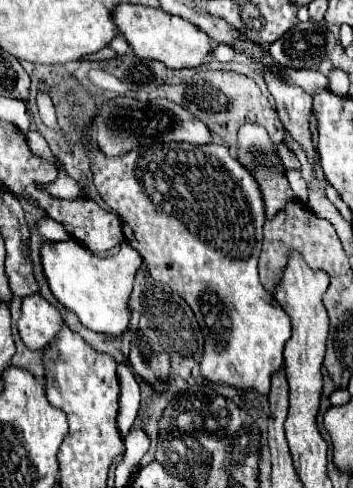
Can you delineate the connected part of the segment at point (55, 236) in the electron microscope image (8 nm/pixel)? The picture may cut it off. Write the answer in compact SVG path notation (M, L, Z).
M45 218L45 220L39 222L39 234L45 236L47 240L51 240L51 242L65 242L65 240L71 238L67 234L67 230L59 222L55 222L51 218Z

